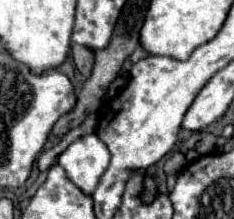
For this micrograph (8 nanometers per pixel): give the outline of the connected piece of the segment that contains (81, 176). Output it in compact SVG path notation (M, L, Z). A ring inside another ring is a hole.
M85 135L73 141L57 163L85 195L91 195L109 165L109 157L107 145L97 135Z

